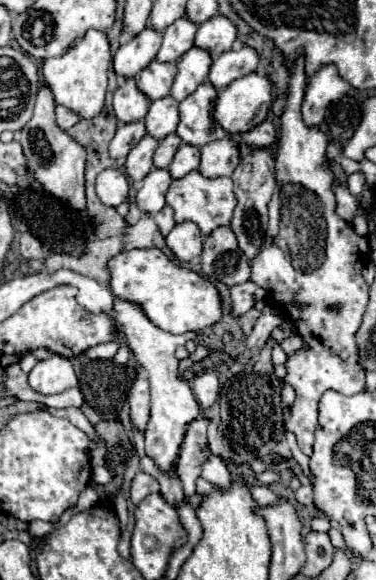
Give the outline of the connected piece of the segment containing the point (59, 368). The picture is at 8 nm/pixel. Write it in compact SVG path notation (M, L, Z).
M53 355L47 361L39 361L29 373L29 385L43 395L57 395L77 385L77 375L69 359Z

